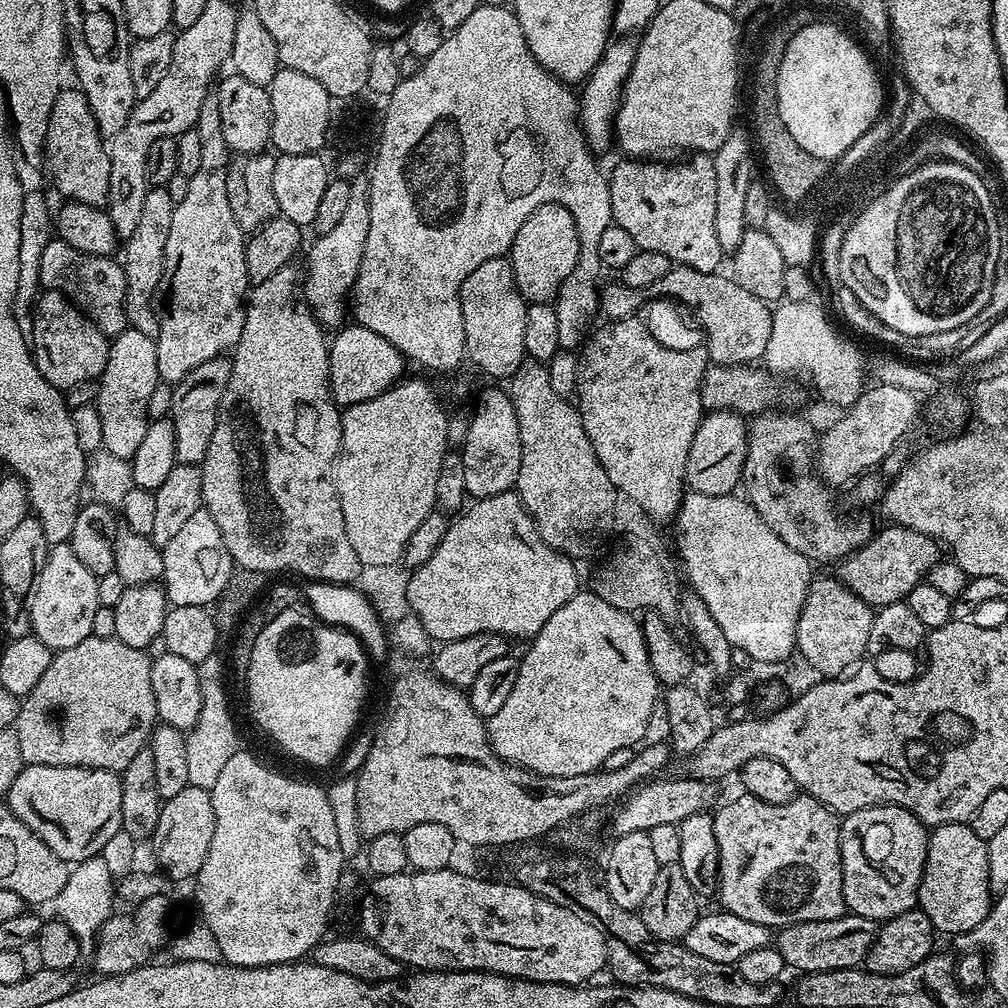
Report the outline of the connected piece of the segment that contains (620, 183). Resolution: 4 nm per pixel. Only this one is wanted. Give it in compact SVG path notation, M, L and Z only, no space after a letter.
M696 154L691 158L688 158L688 161L685 164L660 164L664 162L657 162L652 158L624 158L621 159L621 164L616 164L610 168L610 175L608 176L608 185L610 186L610 206L612 207L612 218L615 224L622 226L622 230L626 230L626 234L630 234L630 238L634 238L637 249L641 252L653 252L654 254L666 254L666 258L672 261L673 265L683 266L685 268L693 268L694 270L702 270L703 272L720 272L722 266L720 263L723 260L726 260L726 253L722 250L722 246L718 246L718 233L714 230L714 214L718 211L718 178L714 174L714 159L711 155L708 154Z

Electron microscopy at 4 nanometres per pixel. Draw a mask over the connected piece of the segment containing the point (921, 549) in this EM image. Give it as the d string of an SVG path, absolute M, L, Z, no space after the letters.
M899 526L887 527L882 529L881 532L879 529L862 547L851 552L845 560L839 561L838 564L840 583L845 584L858 598L862 598L862 602L869 604L874 610L882 606L890 606L890 602L904 600L910 594L910 590L914 590L914 586L921 584L922 577L942 560L940 545L926 534L918 534L916 530Z

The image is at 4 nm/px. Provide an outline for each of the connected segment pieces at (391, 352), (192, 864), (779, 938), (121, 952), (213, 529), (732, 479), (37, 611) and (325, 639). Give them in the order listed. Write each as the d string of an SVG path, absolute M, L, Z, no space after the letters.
M352 322L341 327L333 336L336 337L331 337L328 361L332 397L336 399L337 405L366 402L399 384L405 375L406 361L403 354L390 346L390 342L382 338L382 334L374 334L374 330L366 330L366 326Z
M189 784L186 790L174 794L174 798L163 801L158 814L158 826L150 837L150 845L156 851L156 860L161 869L173 881L191 881L202 870L210 842L214 838L214 802L207 788Z
M845 914L829 920L788 924L775 933L774 947L778 954L782 954L785 965L789 969L797 968L800 974L846 970L861 967L865 954L875 940L875 933L875 921L860 915Z
M167 895L147 898L147 900L135 905L132 912L113 914L101 926L96 936L95 951L90 960L96 963L96 968L101 977L121 976L141 967L145 962L153 959L152 952L167 945L170 940L168 932L168 900Z
M204 507L187 519L169 544L162 548L164 553L164 574L162 587L172 606L208 606L220 595L234 571L232 556L222 542L222 530L210 518Z
M712 410L701 419L690 446L684 479L694 492L711 496L730 496L737 491L744 474L744 458L748 449L748 424L738 412Z
M69 543L53 545L37 576L28 604L33 635L53 650L78 646L78 642L93 635L96 616L100 614L97 582L98 578L81 564Z
M293 606L286 609L282 614L278 614L266 625L262 630L262 634L258 634L258 638L254 642L254 650L250 654L250 666L248 667L248 679L246 687L248 687L248 708L252 711L252 716L256 719L256 724L273 740L276 744L281 744L286 751L292 756L297 756L300 760L305 760L308 764L328 764L340 751L344 748L344 743L352 736L352 731L356 728L356 723L360 720L360 707L364 704L364 683L368 680L368 666L370 660L364 651L363 645L356 636L349 631L345 631L340 627L332 627L326 624L311 611L303 610L299 612L299 607Z

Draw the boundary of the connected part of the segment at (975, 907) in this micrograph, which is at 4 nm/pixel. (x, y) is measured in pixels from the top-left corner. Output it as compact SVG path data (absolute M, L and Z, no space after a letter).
M971 823L937 824L929 831L926 866L918 893L919 911L930 918L937 933L959 938L973 932L994 903L988 877L988 846L974 834Z

